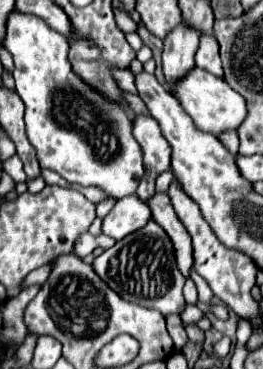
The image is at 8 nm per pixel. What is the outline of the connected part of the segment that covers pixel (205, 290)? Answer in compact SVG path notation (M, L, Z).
M192 270L190 278L197 287L198 298L200 298L200 302L204 302L204 304L208 306L208 304L212 302L212 298L214 298L214 294L212 294L212 290L208 283L195 270Z

